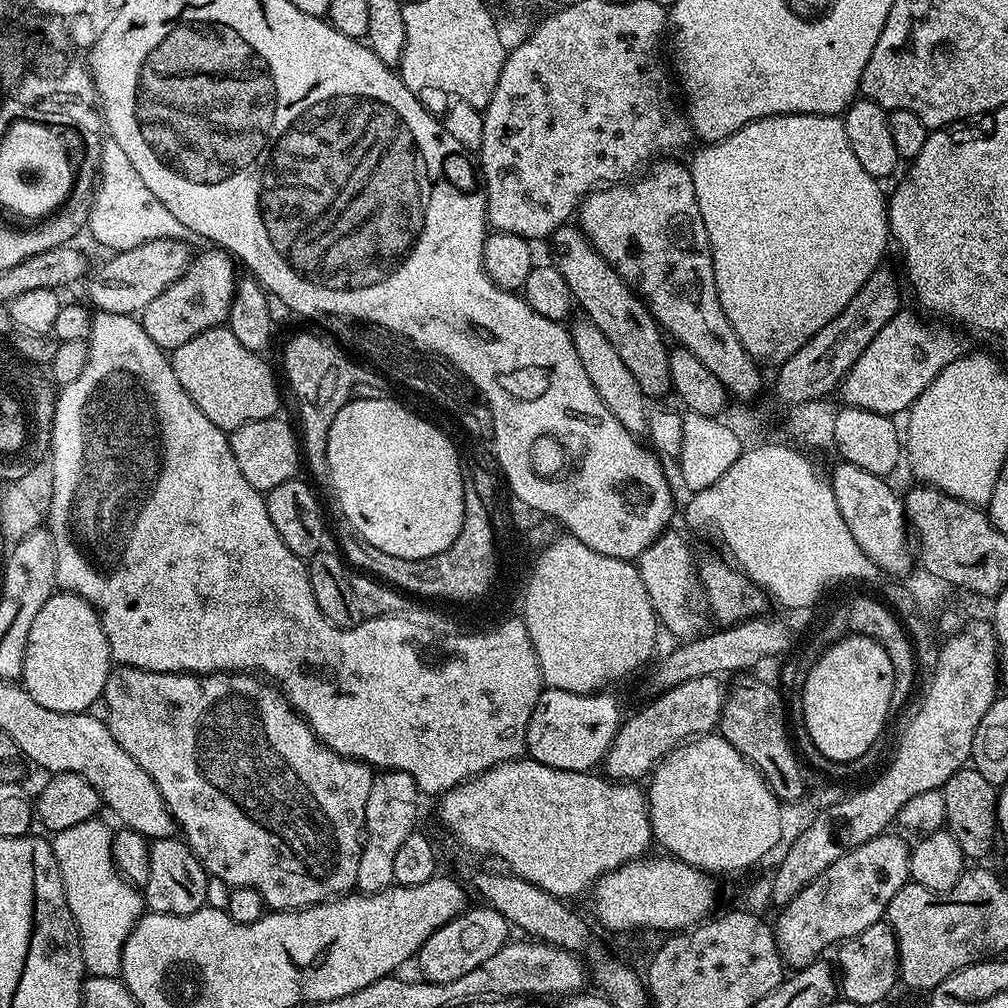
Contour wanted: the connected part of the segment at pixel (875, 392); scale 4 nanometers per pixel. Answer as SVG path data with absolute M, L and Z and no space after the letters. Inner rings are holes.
M901 310L896 313L894 318L890 318L890 322L886 322L886 326L882 326L882 330L878 330L878 334L870 342L870 346L866 346L866 350L862 350L858 362L854 362L852 369L845 374L838 389L839 395L844 395L843 403L849 408L874 410L874 414L893 418L899 417L899 412L900 415L907 413L912 403L922 394L922 390L926 390L926 386L930 386L930 382L934 382L934 378L938 378L942 369L950 366L950 362L969 355L970 352L967 338L959 336L959 334L964 334L957 331L955 327L945 326L940 322L932 323L936 324L927 324L926 321L919 320L914 313L907 312L907 310Z

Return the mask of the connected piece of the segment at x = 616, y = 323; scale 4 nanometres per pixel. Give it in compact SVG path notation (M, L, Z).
M569 222L563 224L561 228L557 228L550 237L550 243L552 243L551 263L562 274L566 286L570 286L573 301L578 305L578 308L581 308L588 315L585 317L590 323L609 339L610 345L614 346L614 349L618 352L618 358L622 358L622 362L626 362L630 374L634 374L638 386L642 386L645 396L655 398L655 396L669 395L672 387L670 362L668 361L669 345L664 344L664 340L666 341L665 333L657 324L655 318L652 317L652 311L650 311L648 305L608 265L606 258L602 258L602 254L598 254L596 247L588 241L575 223Z

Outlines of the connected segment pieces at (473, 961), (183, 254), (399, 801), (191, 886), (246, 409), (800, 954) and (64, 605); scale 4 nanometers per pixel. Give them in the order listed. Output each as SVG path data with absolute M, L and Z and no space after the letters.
M469 907L450 922L443 924L438 930L434 930L434 934L430 934L430 938L426 938L426 942L418 953L418 961L421 977L427 983L454 982L454 978L462 978L462 974L470 974L470 970L482 966L482 962L486 962L486 958L498 954L500 947L508 943L510 925L504 916L495 912L493 908L479 907Z
M158 240L143 242L133 249L109 255L110 258L101 266L100 273L87 281L87 303L94 304L95 309L110 314L131 316L143 313L144 308L150 306L150 302L158 298L158 294L165 292L192 263L194 252L187 247L189 245L183 240Z
M381 771L373 775L370 798L366 798L364 834L358 858L356 888L361 893L381 892L394 884L394 853L402 847L402 842L417 831L416 796L418 789L414 778L405 772Z
M167 836L153 840L148 845L150 854L150 878L142 885L144 903L151 911L162 914L185 916L194 914L194 910L205 907L208 900L208 871L193 854L183 839Z
M226 326L206 330L170 352L172 369L182 390L190 394L194 406L198 406L214 426L229 434L246 426L246 422L271 420L279 413L276 412L280 408L276 376L264 358L261 353L246 350Z
M881 834L870 838L862 846L851 848L838 862L834 862L814 882L807 884L803 890L789 902L779 909L780 917L774 920L774 931L776 933L776 945L780 951L780 956L789 969L795 970L805 968L807 964L812 964L818 958L825 955L824 951L833 944L839 945L845 940L851 940L862 930L870 926L881 923L885 919L888 911L888 903L898 894L898 890L903 884L909 883L908 875L908 853L909 845L904 845L905 837L888 836Z
M57 591L48 599L46 606L38 610L38 618L34 618L34 626L30 626L22 677L22 687L30 694L30 698L34 698L38 706L46 706L46 710L88 712L91 704L95 700L97 703L103 697L106 678L113 667L112 651L108 645L99 612L72 592Z

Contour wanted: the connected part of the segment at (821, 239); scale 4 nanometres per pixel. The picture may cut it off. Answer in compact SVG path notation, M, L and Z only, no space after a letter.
M790 114L789 116L767 116L761 120L742 126L734 134L715 142L703 145L704 149L690 160L694 194L698 202L698 210L702 210L702 222L706 222L706 234L712 251L714 278L718 290L718 302L730 318L730 326L734 326L734 334L742 342L744 349L752 355L753 360L761 365L773 364L779 366L789 360L795 352L826 322L838 318L842 310L862 290L862 286L870 278L874 270L872 264L872 216L880 212L880 203L885 203L886 192L879 188L877 177L866 174L862 170L862 162L858 162L854 150L850 150L850 138L846 138L846 126L840 116L819 116L818 114Z

